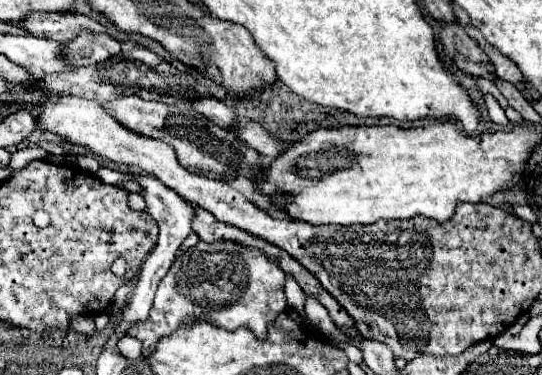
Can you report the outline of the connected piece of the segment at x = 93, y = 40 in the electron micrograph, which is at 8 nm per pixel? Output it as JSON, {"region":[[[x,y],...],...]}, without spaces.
{"region":[[[83,31],[77,39],[67,43],[67,57],[77,67],[87,67],[95,63],[103,63],[121,53],[121,43],[105,33]]]}

